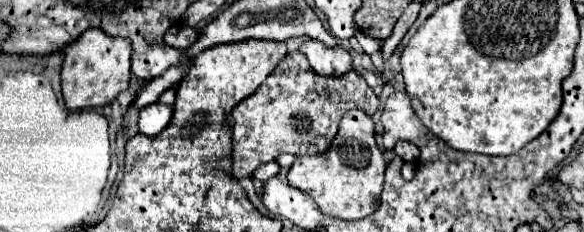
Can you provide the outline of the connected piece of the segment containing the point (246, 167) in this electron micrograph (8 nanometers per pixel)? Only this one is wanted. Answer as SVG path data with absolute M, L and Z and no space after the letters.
M303 53L285 55L265 83L233 109L233 177L251 177L251 173L267 161L275 161L281 153L317 155L329 149L341 117L349 109L365 109L373 115L379 107L379 97L365 83L359 71L349 71L345 77L321 77L313 73Z

